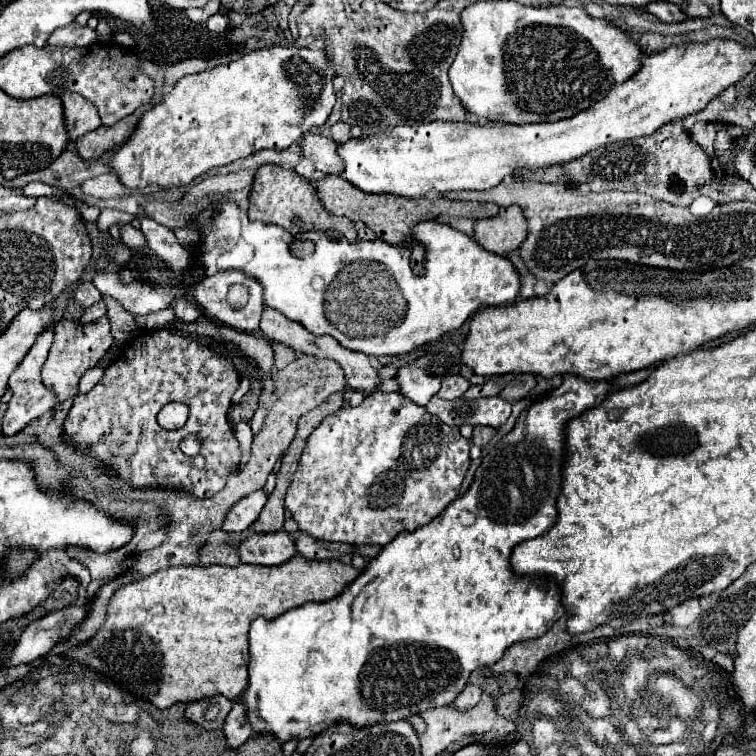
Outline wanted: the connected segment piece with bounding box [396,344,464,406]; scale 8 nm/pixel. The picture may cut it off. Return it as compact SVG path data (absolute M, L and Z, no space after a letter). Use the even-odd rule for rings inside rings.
M446 344L440 352L426 354L400 368L396 376L400 392L412 402L426 406L430 398L440 390L442 378L458 374L462 364L460 346Z

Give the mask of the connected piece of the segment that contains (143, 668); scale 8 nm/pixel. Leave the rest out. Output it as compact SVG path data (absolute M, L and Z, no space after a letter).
M294 556L282 566L170 566L152 576L126 584L116 590L110 600L108 616L102 630L84 646L68 650L66 656L90 664L102 676L114 680L142 700L158 708L168 708L176 702L196 702L216 694L228 700L238 700L248 686L248 630L256 618L274 620L276 616L298 608L306 602L326 602L342 594L362 570L342 564L340 560L306 560Z

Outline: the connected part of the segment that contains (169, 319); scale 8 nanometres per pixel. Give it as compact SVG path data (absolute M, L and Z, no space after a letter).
M168 308L144 316L134 316L134 319L141 329L151 330L165 326L171 327L175 317L173 309Z

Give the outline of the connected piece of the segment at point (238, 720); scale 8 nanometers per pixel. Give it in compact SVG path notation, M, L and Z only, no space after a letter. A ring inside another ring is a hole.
M234 702L230 714L226 716L226 722L224 722L224 734L226 734L226 740L232 748L238 748L240 744L244 744L252 736L252 726L246 718L244 704Z

